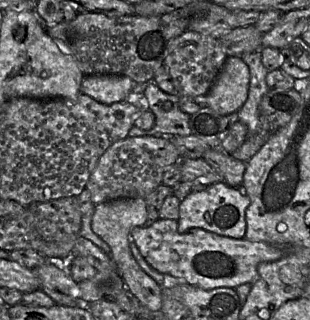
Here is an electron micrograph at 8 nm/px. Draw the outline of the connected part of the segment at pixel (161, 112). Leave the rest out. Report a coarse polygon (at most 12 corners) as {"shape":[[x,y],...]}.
{"shape":[[145,83],[150,130],[133,126],[128,137],[189,136],[189,117],[178,95]]}

